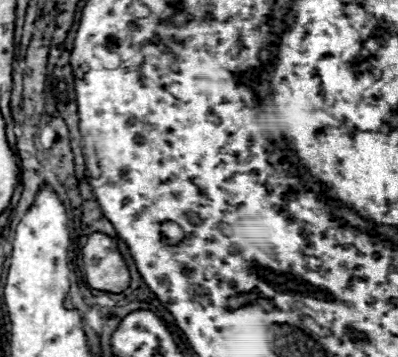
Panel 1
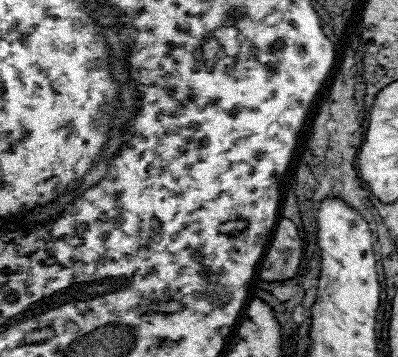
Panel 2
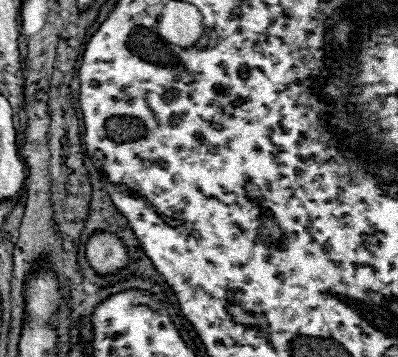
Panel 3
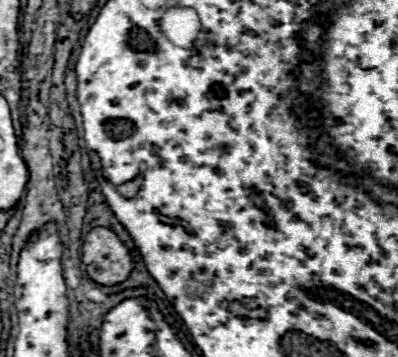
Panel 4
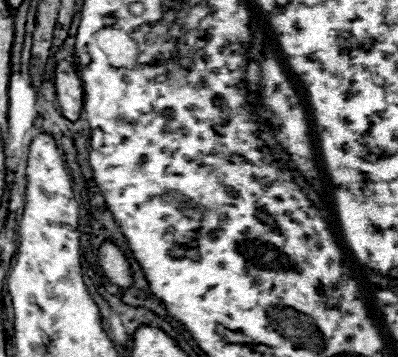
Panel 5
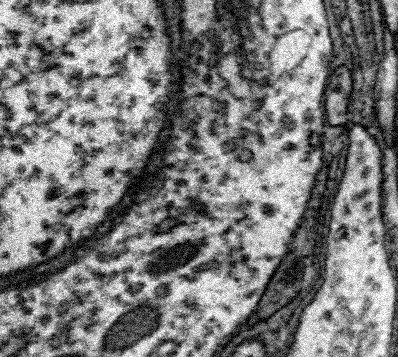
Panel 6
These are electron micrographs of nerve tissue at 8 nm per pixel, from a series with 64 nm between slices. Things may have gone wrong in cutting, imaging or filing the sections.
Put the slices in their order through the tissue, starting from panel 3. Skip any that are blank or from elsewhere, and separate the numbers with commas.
3, 4, 2, 1, 5, 6

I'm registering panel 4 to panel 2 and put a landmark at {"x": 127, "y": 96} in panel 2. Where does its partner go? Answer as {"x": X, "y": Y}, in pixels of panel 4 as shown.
{"x": 280, "y": 89}

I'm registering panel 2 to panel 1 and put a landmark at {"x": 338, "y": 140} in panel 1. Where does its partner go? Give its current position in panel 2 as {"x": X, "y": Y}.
{"x": 74, "y": 149}

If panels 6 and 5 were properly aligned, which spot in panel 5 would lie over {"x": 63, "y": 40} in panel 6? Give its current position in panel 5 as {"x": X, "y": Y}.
{"x": 315, "y": 47}

